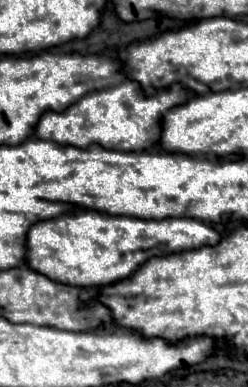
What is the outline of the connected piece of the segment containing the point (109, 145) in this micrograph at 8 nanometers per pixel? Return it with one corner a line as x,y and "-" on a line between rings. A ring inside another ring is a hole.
124,81
114,87
106,87
94,93
86,93
74,105
62,113
46,111
36,127
34,135
44,141
58,141
58,145
102,145
104,149
152,149
158,141
160,119
174,105
186,103
190,93
180,85
170,91
158,91
154,97
146,97
138,83

